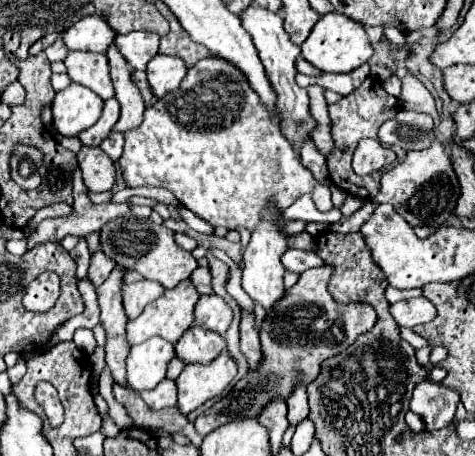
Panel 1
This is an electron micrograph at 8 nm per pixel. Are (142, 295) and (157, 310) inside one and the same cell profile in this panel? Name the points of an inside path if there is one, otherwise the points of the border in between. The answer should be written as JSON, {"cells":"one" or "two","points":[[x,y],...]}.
{"cells":"two","points":[[129,320],[134,320],[138,317],[146,308],[146,305],[161,297],[164,291],[167,290]]}

